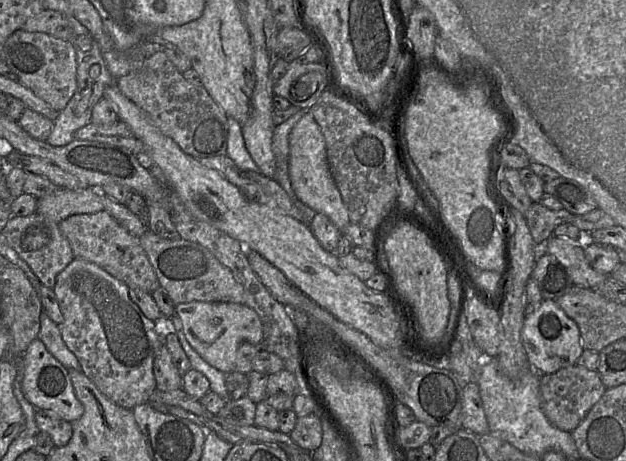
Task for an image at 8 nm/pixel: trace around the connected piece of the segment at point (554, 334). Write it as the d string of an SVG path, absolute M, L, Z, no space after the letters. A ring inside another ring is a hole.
M542 300L536 309L525 315L521 340L530 365L540 375L575 365L584 350L578 325L554 300Z

